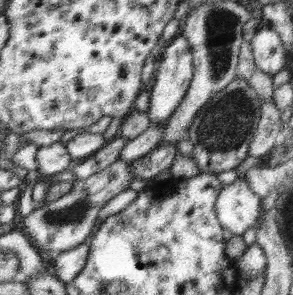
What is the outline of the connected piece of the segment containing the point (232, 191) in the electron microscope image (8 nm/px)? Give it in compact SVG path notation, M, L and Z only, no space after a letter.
M236 179L222 187L215 202L215 211L227 235L242 235L257 222L261 200L244 179Z

